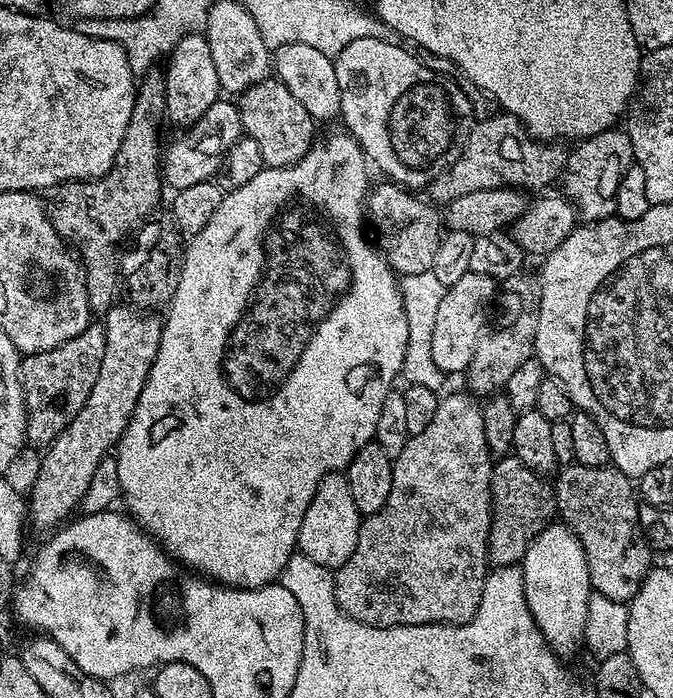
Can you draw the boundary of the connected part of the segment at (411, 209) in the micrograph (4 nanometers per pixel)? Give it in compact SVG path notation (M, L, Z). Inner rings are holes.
M383 183L371 189L366 201L366 214L369 223L373 223L382 236L380 244L388 264L401 277L431 271L437 246L442 239L442 216L439 209L431 201L423 197L420 199L416 197L419 195L399 185Z

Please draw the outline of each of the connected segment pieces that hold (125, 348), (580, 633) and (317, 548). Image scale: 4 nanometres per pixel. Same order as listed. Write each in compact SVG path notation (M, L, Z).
M127 302L120 303L109 308L102 320L106 354L102 354L102 370L98 370L98 378L94 382L94 390L90 390L90 398L86 398L86 406L82 406L66 430L62 430L62 434L47 445L45 452L48 453L40 460L40 469L32 484L32 500L30 496L26 504L31 527L33 524L36 528L59 529L77 511L75 508L90 490L100 463L117 447L134 414L142 386L146 386L146 378L154 366L160 339L166 330L161 317L159 320L155 311L137 308Z
M556 522L547 525L536 536L520 565L524 597L532 620L553 651L566 658L583 643L588 602L593 589L584 547L567 525Z
M343 471L331 472L318 482L318 490L306 506L306 514L302 518L300 533L296 539L299 555L314 558L318 566L326 566L333 570L342 566L350 554L354 554L354 546L358 546L358 530L362 517L358 506L354 506L354 494L350 494L350 482Z

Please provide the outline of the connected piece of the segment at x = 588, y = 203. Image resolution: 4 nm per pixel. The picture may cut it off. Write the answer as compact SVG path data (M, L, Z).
M613 126L596 136L589 136L573 147L576 149L568 152L562 177L562 194L576 207L576 215L581 221L595 222L616 216L618 182L622 182L622 174L626 174L636 158L627 131L620 129L619 132L618 129Z

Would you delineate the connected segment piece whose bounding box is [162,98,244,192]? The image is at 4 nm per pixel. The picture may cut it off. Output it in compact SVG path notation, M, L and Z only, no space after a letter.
M227 99L216 100L214 106L210 106L210 110L202 114L202 118L198 118L198 122L187 125L181 131L184 133L174 137L169 144L167 141L162 152L162 180L167 187L169 184L172 190L181 192L186 190L186 186L212 180L219 173L220 161L244 132L239 107Z

